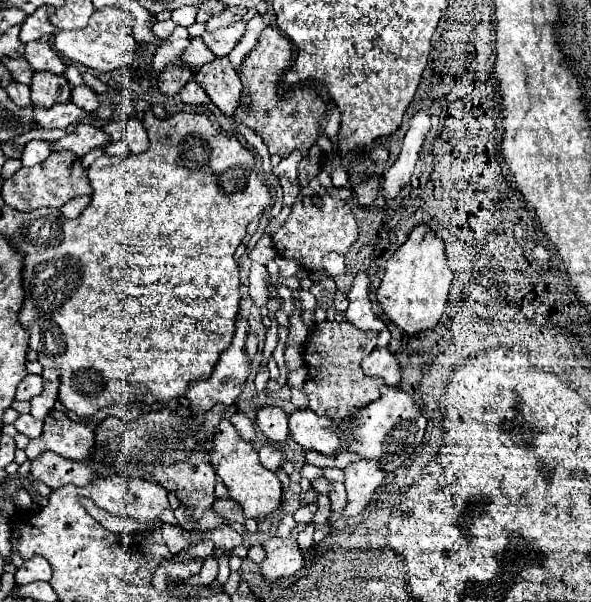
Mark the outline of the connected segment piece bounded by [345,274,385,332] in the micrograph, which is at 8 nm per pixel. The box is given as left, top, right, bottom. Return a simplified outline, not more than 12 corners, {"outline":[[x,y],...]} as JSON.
{"outline":[[357,274],[345,322],[359,330],[383,330],[369,300],[369,278]]}

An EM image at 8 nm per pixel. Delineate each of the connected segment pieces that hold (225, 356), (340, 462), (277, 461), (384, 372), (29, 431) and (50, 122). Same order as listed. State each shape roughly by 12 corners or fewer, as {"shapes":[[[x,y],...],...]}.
{"shapes":[[[235,318],[235,336],[205,384],[191,384],[194,419],[217,402],[235,404],[251,370],[245,352],[249,322]],[[305,452],[305,462],[317,468],[345,468],[343,452],[321,456]],[[263,444],[259,448],[261,464],[267,470],[281,468],[281,452]],[[375,348],[361,368],[387,386],[401,380],[399,364],[387,348]],[[21,414],[15,420],[19,432],[37,438],[43,430],[43,420],[31,414]],[[73,102],[33,106],[37,128],[65,130],[89,114]]]}

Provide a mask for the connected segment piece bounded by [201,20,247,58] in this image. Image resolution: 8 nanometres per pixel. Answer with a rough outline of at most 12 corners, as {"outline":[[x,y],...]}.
{"outline":[[247,22],[205,32],[201,38],[217,58],[235,48]]}

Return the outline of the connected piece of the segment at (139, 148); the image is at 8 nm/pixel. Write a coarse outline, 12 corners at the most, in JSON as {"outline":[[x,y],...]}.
{"outline":[[129,120],[125,140],[133,154],[149,148],[141,120]]}

